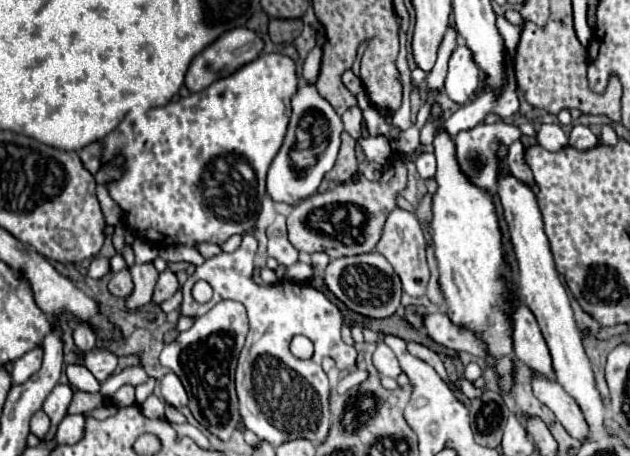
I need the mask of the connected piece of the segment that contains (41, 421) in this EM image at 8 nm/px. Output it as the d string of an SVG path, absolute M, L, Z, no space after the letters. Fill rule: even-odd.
M36 411L32 421L30 421L30 431L38 437L38 439L44 439L44 435L48 433L48 427L50 427L50 419L44 411Z

